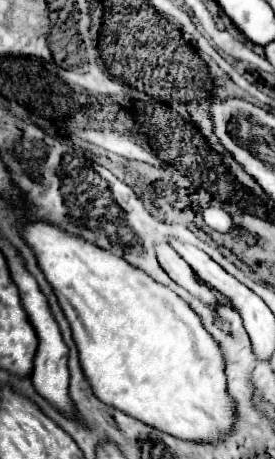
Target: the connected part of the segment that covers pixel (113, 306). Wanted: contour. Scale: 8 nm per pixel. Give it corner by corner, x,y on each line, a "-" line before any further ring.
27,222
23,226
23,236
35,250
39,266
69,318
85,376
103,402
181,440
217,442
221,434
231,430
233,402
225,390
227,382
221,350
185,300
153,282
153,278
127,264
123,258
113,256
109,250
101,250
75,234
63,232
49,222

